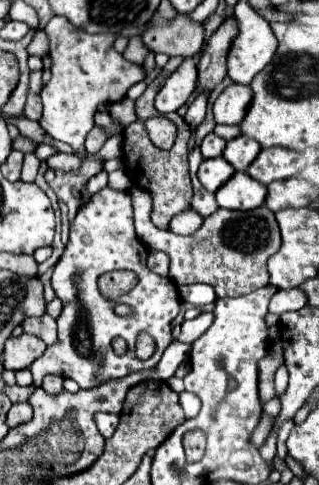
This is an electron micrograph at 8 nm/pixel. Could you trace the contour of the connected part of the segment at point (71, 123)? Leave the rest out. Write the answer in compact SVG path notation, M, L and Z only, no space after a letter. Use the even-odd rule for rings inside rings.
M53 17L45 25L45 33L49 37L49 57L53 65L51 79L41 91L43 115L39 119L39 125L53 139L69 143L73 147L73 153L83 159L87 153L83 147L85 137L93 129L93 115L97 105L121 101L127 89L139 83L145 73L141 65L129 63L121 53L113 49L113 33L91 35L83 29L73 27L65 17Z

